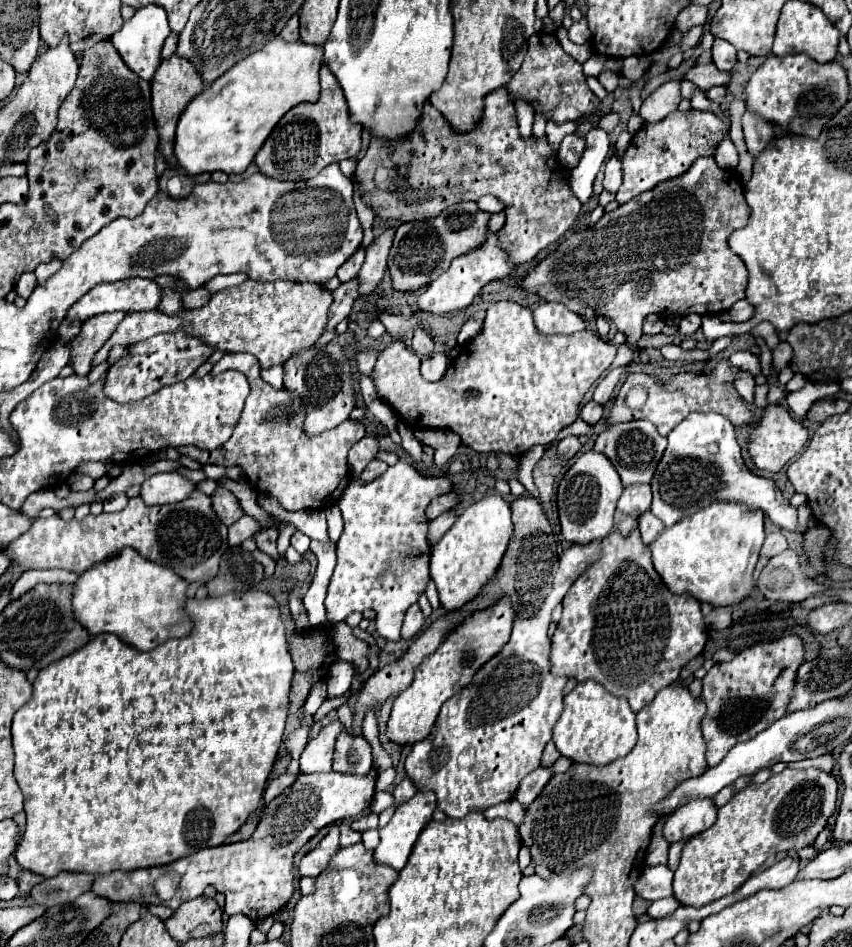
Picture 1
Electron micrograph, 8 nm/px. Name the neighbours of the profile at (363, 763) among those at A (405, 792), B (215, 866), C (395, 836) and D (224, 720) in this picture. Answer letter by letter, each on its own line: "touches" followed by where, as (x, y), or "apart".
A: apart
B: touches (351, 773)
C: apart
D: apart

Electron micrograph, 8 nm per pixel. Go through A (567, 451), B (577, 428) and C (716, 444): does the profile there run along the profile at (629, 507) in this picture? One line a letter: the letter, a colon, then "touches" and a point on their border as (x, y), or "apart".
A: apart
B: apart
C: touches (652, 498)

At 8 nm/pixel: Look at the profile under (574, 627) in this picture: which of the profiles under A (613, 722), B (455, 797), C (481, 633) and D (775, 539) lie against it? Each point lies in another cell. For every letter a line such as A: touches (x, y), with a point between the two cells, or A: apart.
A: touches (610, 693)
B: touches (583, 572)
C: apart
D: apart

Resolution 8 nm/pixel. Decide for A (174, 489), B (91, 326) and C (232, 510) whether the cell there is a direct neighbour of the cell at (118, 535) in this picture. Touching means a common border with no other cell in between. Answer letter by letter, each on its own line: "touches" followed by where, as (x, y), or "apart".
A: touches (164, 503)
B: apart
C: touches (216, 513)

